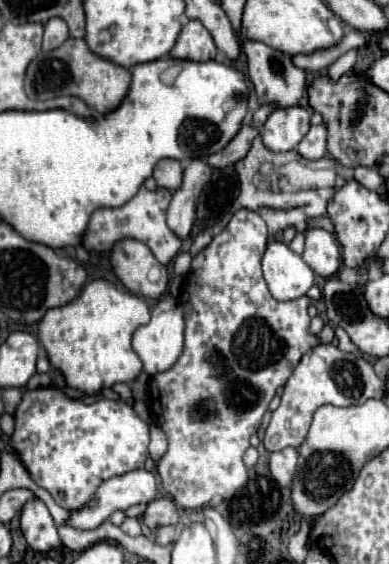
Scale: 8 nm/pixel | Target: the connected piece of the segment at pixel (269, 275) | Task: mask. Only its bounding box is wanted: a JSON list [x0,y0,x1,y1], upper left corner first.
[262,242,314,302]

